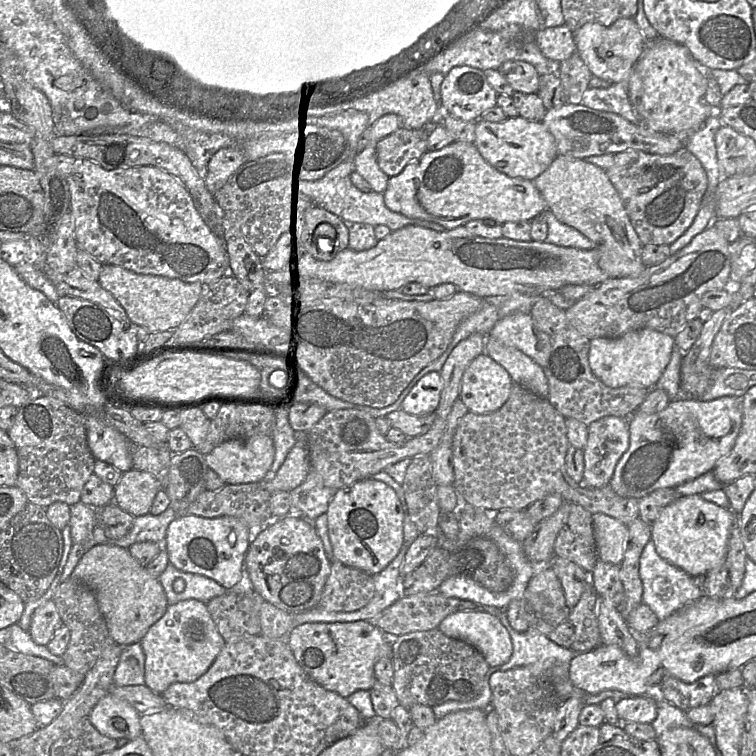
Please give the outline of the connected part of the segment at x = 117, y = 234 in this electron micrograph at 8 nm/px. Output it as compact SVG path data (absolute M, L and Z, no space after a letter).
M56 154L53 158L57 171L67 181L69 187L70 211L74 218L77 250L84 250L102 265L117 265L137 274L163 276L179 279L188 283L199 282L201 284L209 284L228 274L228 255L224 248L223 240L219 239L213 233L209 225L198 212L186 187L171 174L154 166L135 166L106 170L96 162L84 158L77 158L64 154Z

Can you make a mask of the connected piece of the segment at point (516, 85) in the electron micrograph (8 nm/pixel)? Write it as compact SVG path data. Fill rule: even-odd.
M507 61L497 69L515 92L536 94L539 88L540 74L530 63Z

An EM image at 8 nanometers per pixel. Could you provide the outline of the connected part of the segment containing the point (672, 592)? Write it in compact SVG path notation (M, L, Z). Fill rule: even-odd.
M652 540L642 550L639 573L643 586L642 603L647 605L659 620L666 619L685 605L700 599L704 594L698 578L691 577L659 556Z

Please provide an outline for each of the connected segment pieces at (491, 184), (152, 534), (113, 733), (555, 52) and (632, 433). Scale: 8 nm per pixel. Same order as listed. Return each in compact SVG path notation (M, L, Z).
M453 141L438 151L427 150L420 158L408 163L401 173L389 178L383 196L389 210L408 218L437 223L446 230L484 218L492 218L500 225L506 222L532 221L547 210L544 198L532 181L507 176L491 166L473 143L460 141Z
M167 508L159 515L150 513L134 517L131 529L121 538L109 539L109 544L129 548L136 542L150 541L163 544L169 524L178 518L178 514Z
M107 693L94 706L88 719L102 735L130 741L142 734L140 717L129 703Z
M566 24L537 32L536 42L542 54L553 63L560 63L576 53L574 32Z
M681 396L678 399L670 400L667 407L656 414L649 415L641 412L639 409L636 410L628 418L629 447L616 464L612 479L610 481L611 488L614 490L616 494L618 494L621 497L635 498L639 500L657 489L674 488L687 481L693 480L706 472L712 471L714 467L718 464L718 462L721 461L722 458L726 456L733 447L742 425L742 418L743 418L742 398L735 396L724 396L710 401L703 401L701 400L701 398Z

